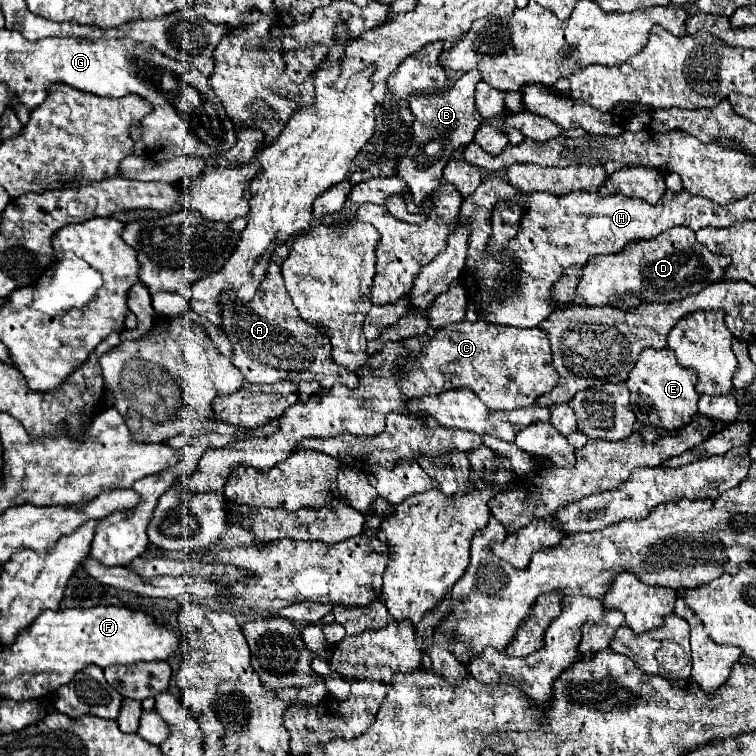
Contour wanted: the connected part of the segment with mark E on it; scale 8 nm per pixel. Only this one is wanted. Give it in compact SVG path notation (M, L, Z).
M645 348L629 372L625 386L631 392L631 408L641 424L673 430L689 424L697 414L695 404L699 394L695 392L695 372L679 366L671 348Z

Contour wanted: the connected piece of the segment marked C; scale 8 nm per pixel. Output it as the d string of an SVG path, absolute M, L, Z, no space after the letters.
M463 320L461 324L451 324L437 330L425 344L423 356L411 356L411 352L403 352L403 342L385 344L385 348L371 358L371 364L379 364L379 372L363 372L363 376L359 376L359 388L351 390L335 386L331 390L319 390L307 402L297 402L287 408L287 412L283 412L279 418L279 430L275 434L267 438L233 440L223 448L205 452L197 470L177 478L175 486L183 484L191 492L213 490L223 494L223 484L229 478L229 470L237 462L265 472L271 466L283 462L303 438L341 436L345 432L377 436L385 428L387 414L403 414L403 400L407 400L407 396L439 394L451 388L467 386L487 408L515 410L531 406L537 396L551 392L559 380L553 368L547 332L539 328L507 328L485 320L477 320L475 324Z

